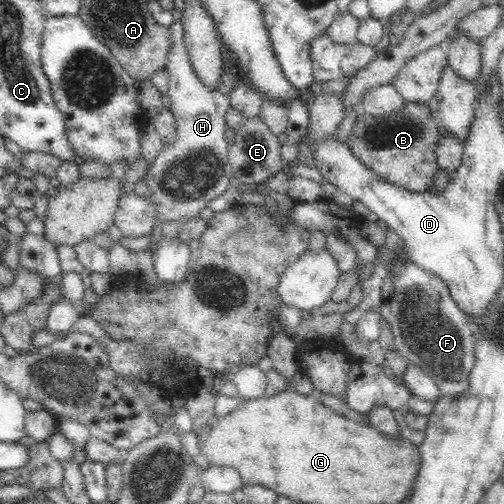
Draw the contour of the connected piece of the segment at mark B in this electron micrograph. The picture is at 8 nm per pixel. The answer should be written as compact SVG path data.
M407 102L397 113L389 117L374 117L362 114L353 124L348 148L366 167L372 169L378 179L404 187L410 192L428 191L430 182L441 166L437 163L436 142L438 125L432 121L427 104Z

